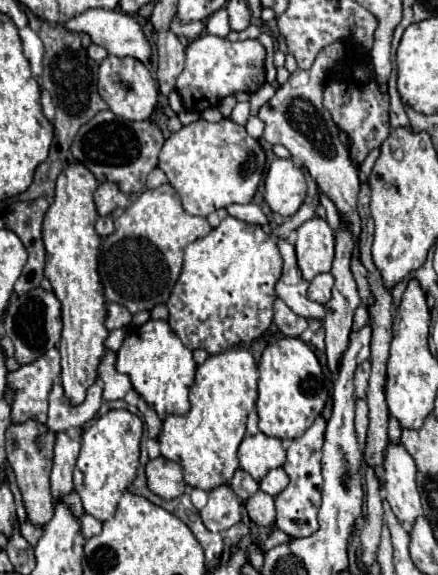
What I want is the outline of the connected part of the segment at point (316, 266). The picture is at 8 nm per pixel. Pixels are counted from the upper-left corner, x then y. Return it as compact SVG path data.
M312 218L296 230L298 238L294 242L298 268L306 282L322 272L330 272L334 260L334 230L324 218Z

